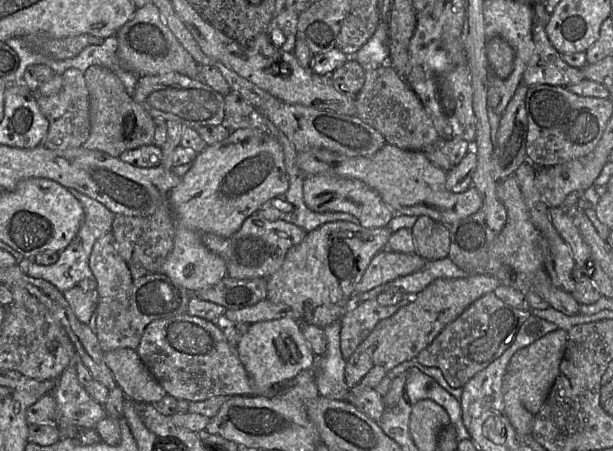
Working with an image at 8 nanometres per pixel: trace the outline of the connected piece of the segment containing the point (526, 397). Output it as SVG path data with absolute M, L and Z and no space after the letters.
M552 331L529 346L518 350L511 358L502 382L502 396L506 414L520 435L531 434L534 420L543 406L549 391L559 374L568 332Z

